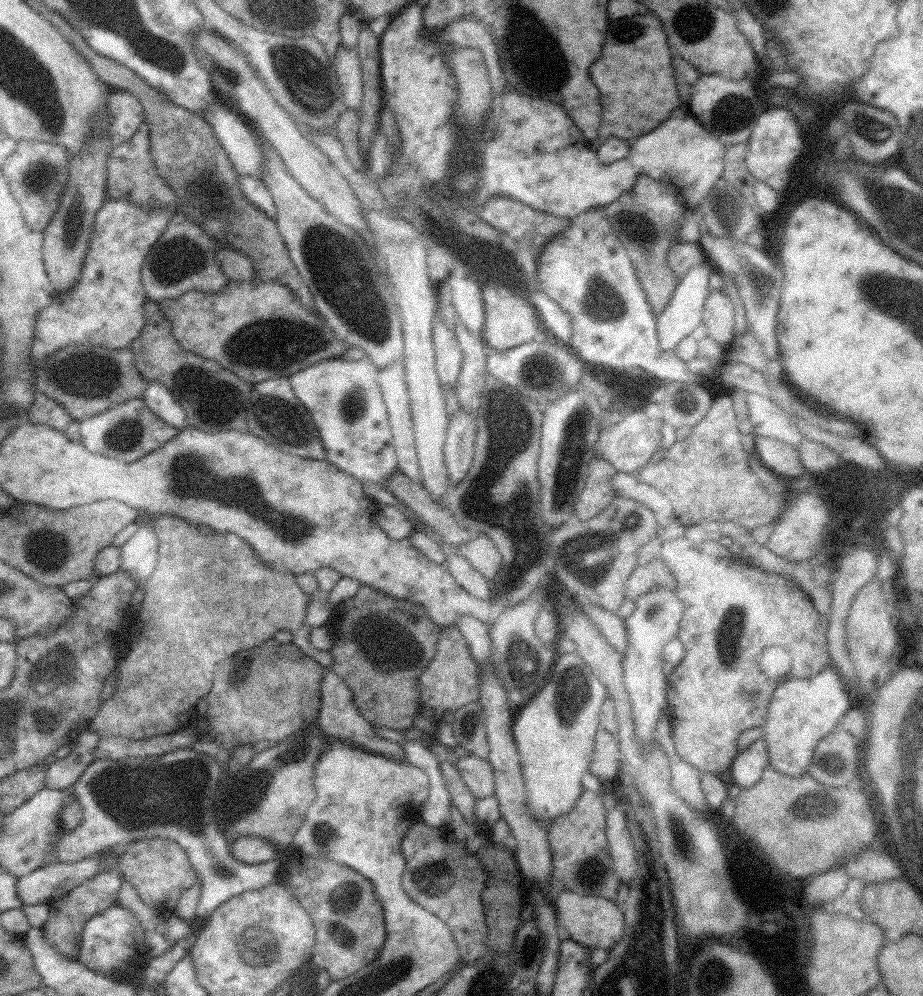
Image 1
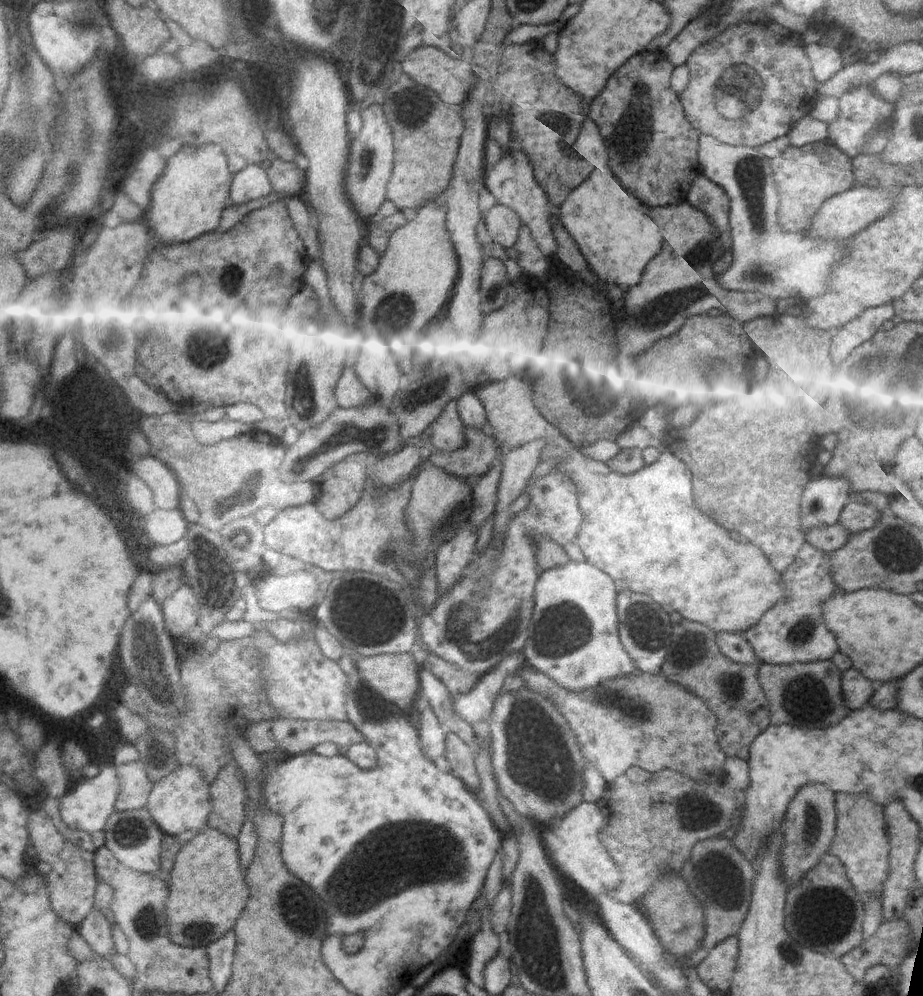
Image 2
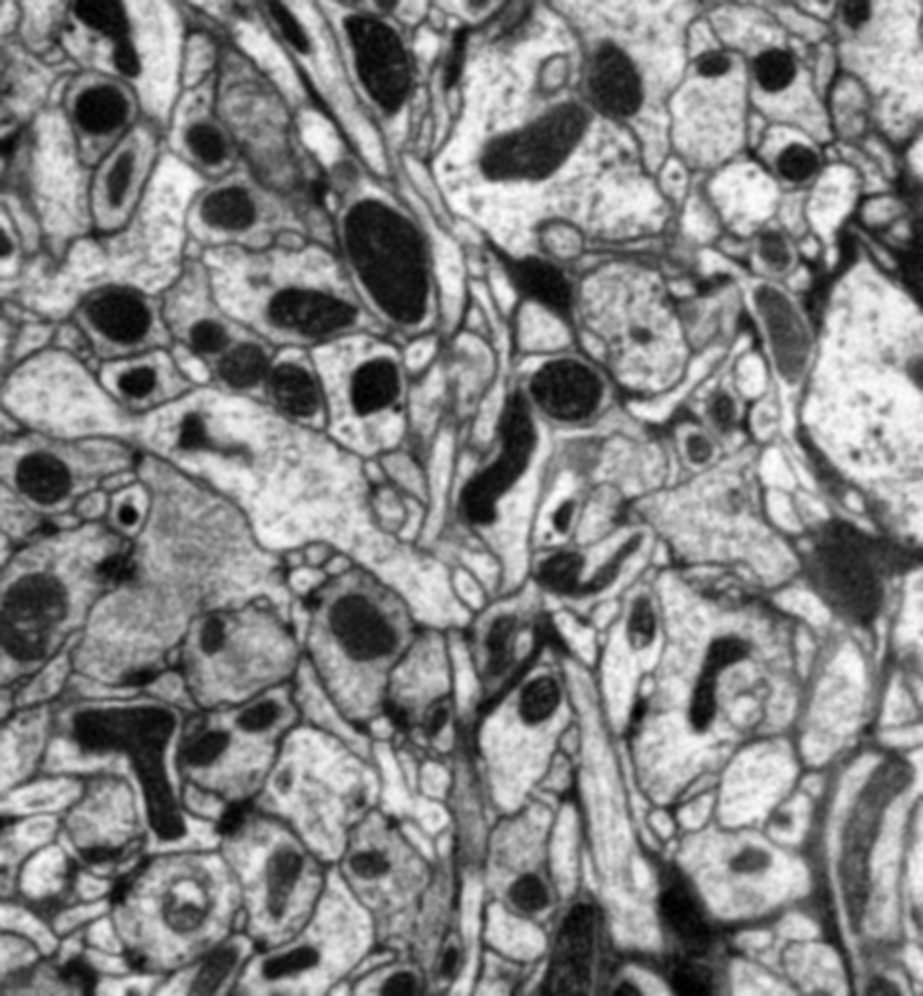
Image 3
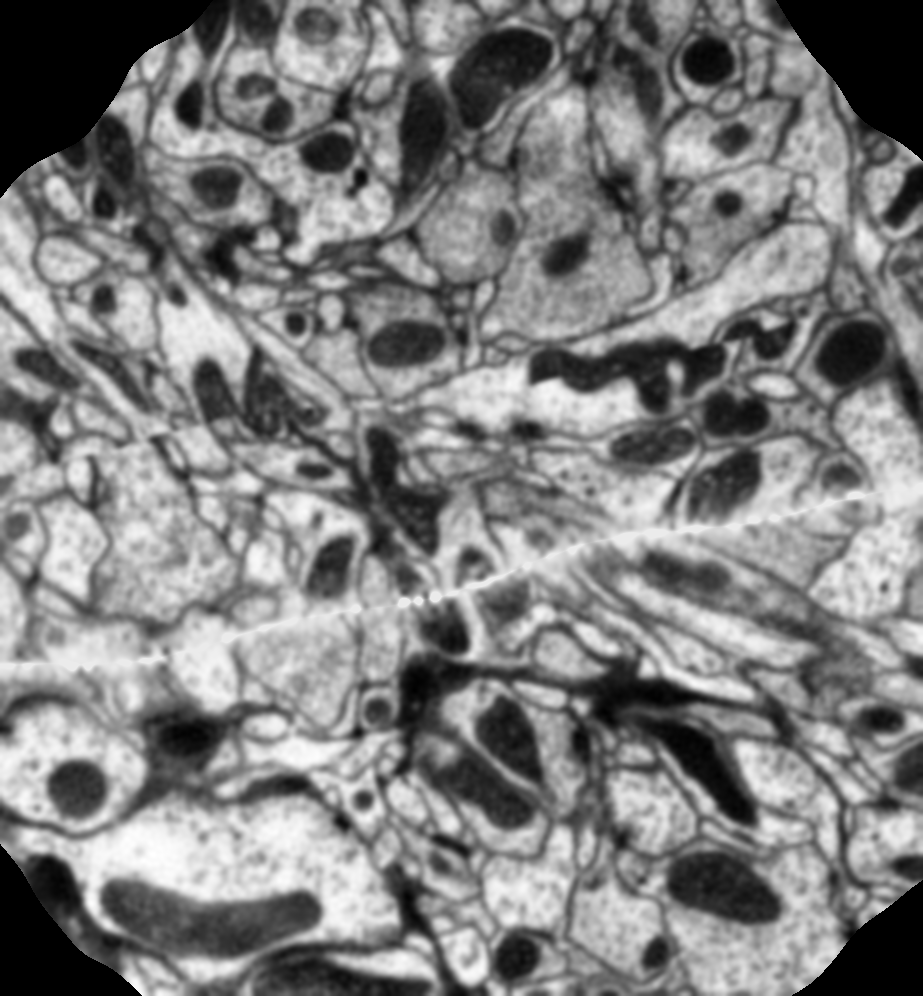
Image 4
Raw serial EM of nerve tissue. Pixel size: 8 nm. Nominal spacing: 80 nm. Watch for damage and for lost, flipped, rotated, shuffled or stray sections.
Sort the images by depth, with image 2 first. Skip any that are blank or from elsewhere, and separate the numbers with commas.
2, 3, 1, 4

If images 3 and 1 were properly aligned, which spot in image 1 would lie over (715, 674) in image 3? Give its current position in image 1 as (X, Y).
(741, 629)

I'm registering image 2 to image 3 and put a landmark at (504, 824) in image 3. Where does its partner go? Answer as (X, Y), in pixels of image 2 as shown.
(438, 181)

